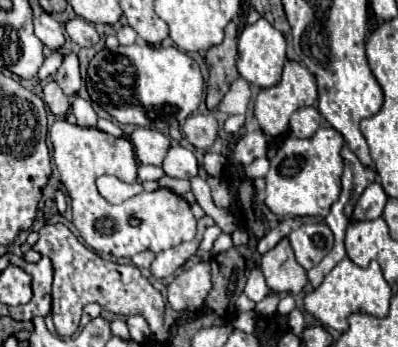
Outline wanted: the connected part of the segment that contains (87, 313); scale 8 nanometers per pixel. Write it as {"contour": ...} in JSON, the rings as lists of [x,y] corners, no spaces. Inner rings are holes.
{"contour":[[[91,303],[85,306],[80,321],[80,329],[84,328],[84,326],[86,326],[86,324],[88,324],[88,322],[90,322],[93,318],[100,316],[101,312],[102,308],[96,303]]]}

